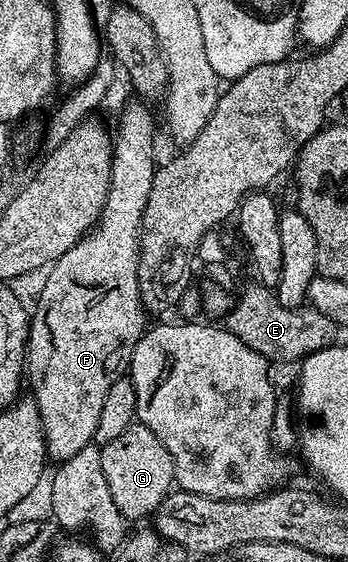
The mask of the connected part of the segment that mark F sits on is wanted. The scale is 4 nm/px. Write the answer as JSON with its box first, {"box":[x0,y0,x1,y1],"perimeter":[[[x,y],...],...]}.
{"box":[26,99,157,464],"perimeter":[[[132,99],[133,102],[129,103],[123,110],[121,118],[119,120],[119,126],[113,136],[114,147],[113,147],[113,158],[112,158],[112,180],[109,182],[109,190],[107,200],[104,202],[104,208],[101,209],[101,214],[97,220],[96,225],[85,234],[79,241],[76,242],[71,248],[67,250],[53,263],[46,271],[46,276],[39,296],[37,298],[37,304],[33,311],[30,319],[29,339],[26,342],[26,375],[27,382],[31,384],[32,397],[37,407],[40,410],[41,426],[44,428],[44,440],[46,455],[50,461],[60,464],[66,462],[71,456],[75,456],[79,450],[85,446],[90,445],[93,442],[93,436],[95,427],[99,424],[100,409],[103,408],[104,397],[107,396],[107,391],[111,384],[117,377],[122,375],[123,371],[128,369],[128,365],[132,359],[134,344],[144,334],[147,323],[147,312],[143,306],[141,300],[140,286],[138,282],[138,264],[140,262],[141,252],[141,228],[142,228],[142,214],[145,211],[147,198],[151,192],[151,185],[154,179],[154,172],[157,167],[157,160],[155,160],[155,150],[153,148],[155,144],[155,122],[148,106],[144,101],[140,99]]]}

